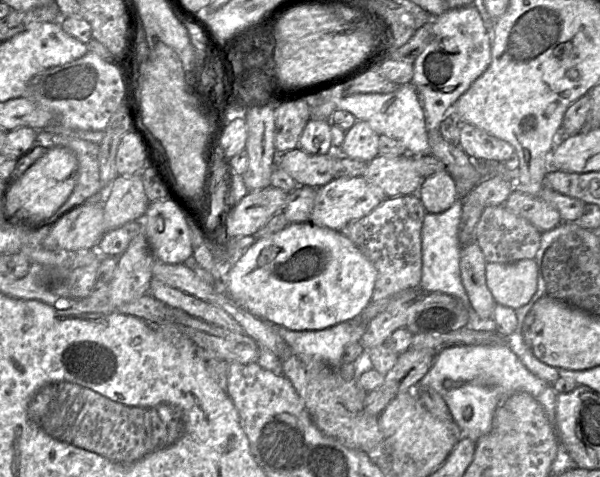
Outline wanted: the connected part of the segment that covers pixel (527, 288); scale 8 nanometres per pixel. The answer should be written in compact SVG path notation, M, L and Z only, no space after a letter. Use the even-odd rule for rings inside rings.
M535 259L486 264L486 283L496 302L512 309L526 305L537 291Z

